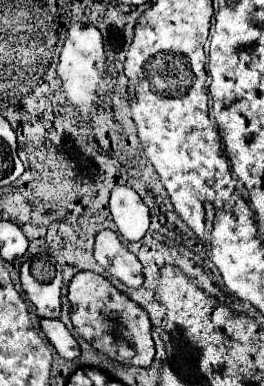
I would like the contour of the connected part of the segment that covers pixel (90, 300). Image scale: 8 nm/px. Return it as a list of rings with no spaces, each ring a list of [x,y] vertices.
[[[82,271],[82,273],[74,275],[70,285],[68,285],[68,301],[72,305],[70,319],[72,319],[72,325],[74,325],[74,331],[82,339],[86,339],[96,351],[100,351],[106,357],[110,357],[110,359],[120,363],[120,357],[116,355],[114,325],[110,321],[110,315],[116,315],[120,325],[130,331],[132,345],[136,349],[136,357],[128,359],[128,365],[150,367],[150,363],[154,359],[154,341],[152,341],[152,335],[150,335],[148,313],[142,307],[138,307],[132,299],[128,299],[124,293],[120,293],[106,277],[102,277],[98,273],[92,273],[92,271]]]

